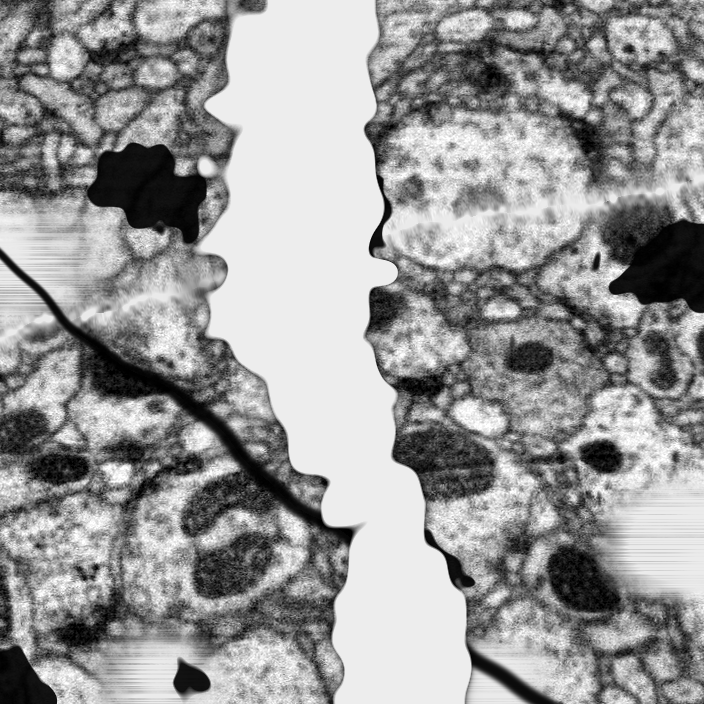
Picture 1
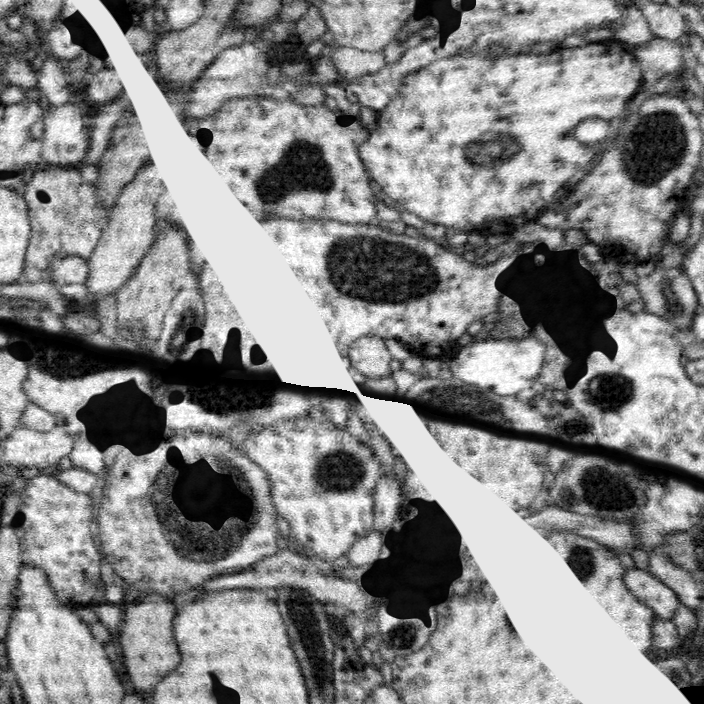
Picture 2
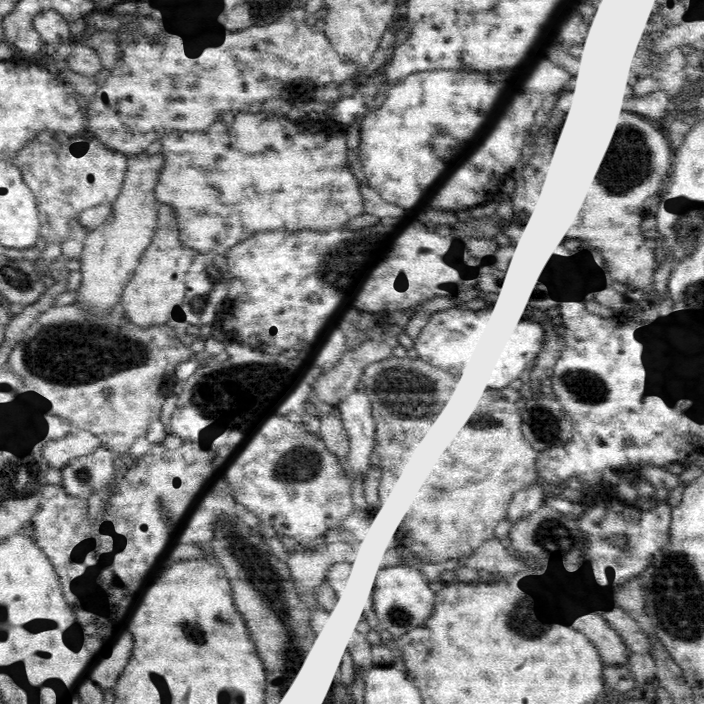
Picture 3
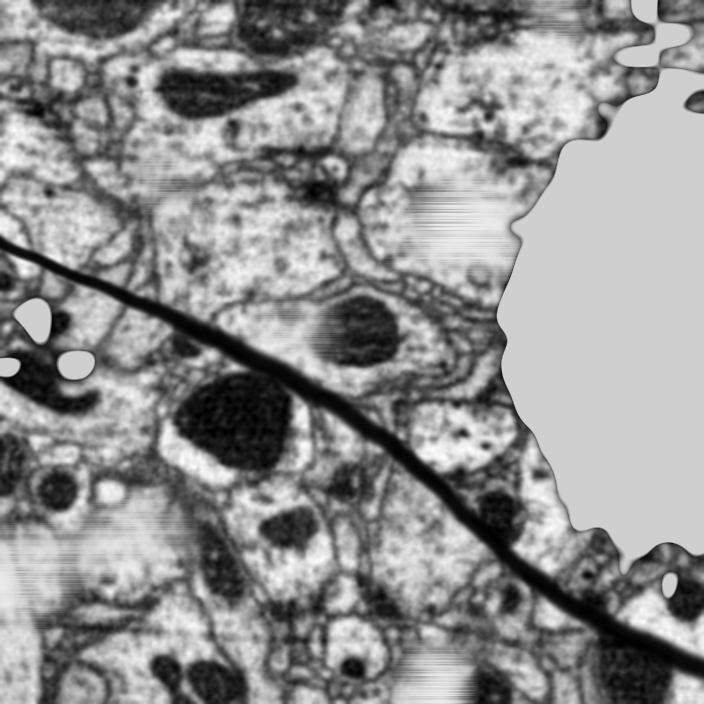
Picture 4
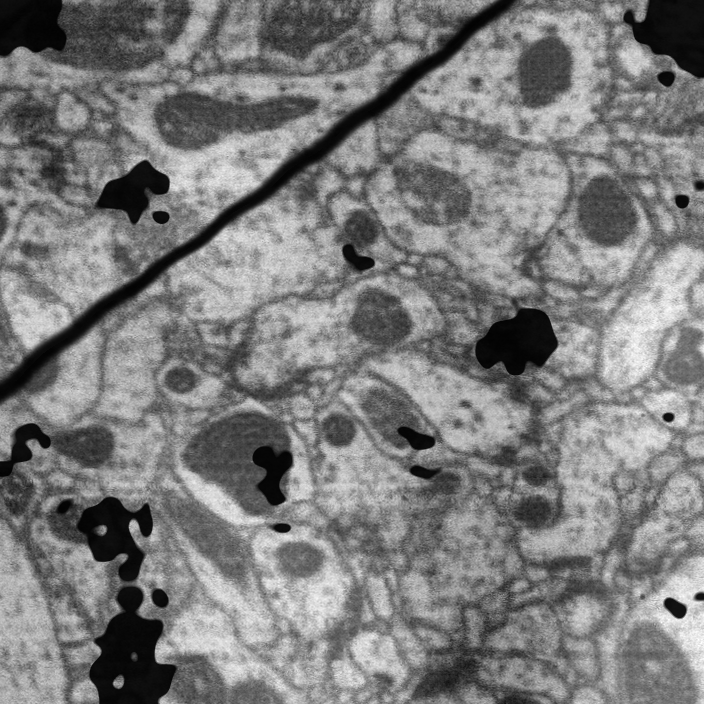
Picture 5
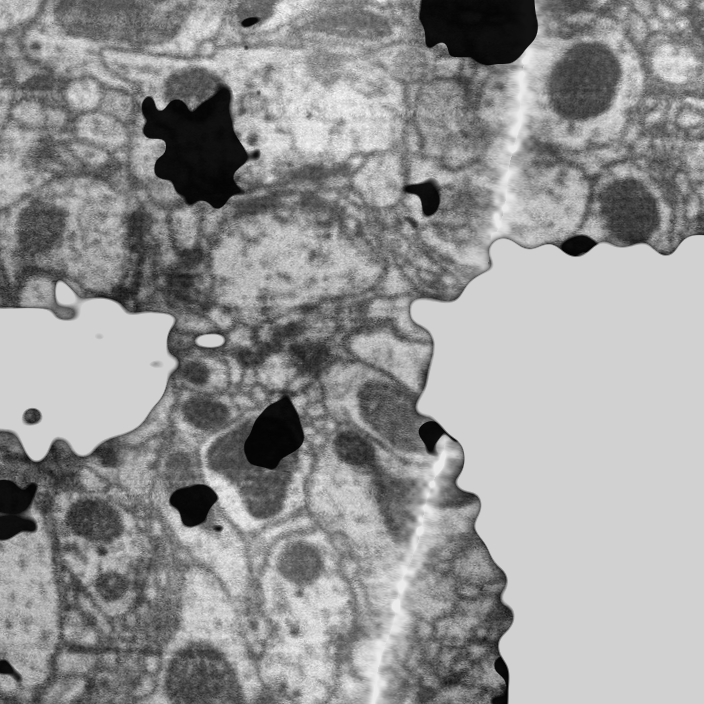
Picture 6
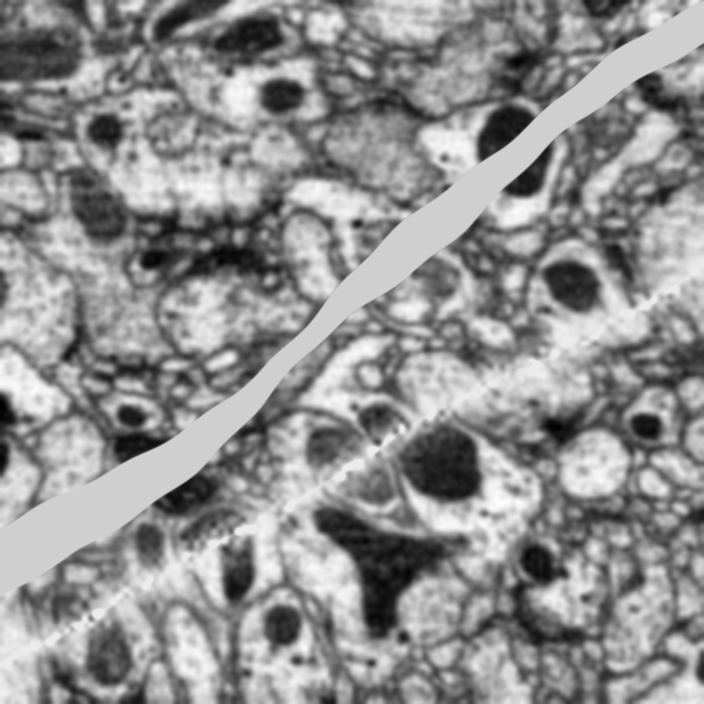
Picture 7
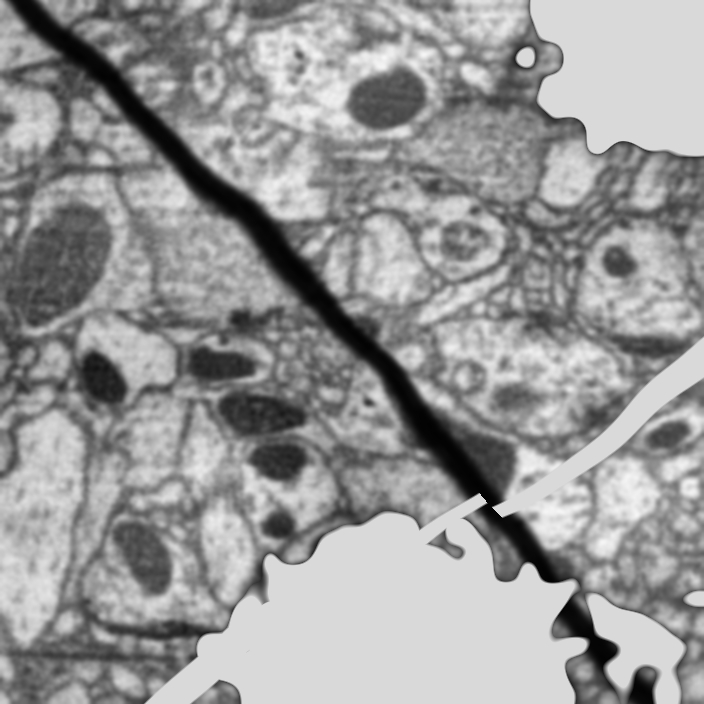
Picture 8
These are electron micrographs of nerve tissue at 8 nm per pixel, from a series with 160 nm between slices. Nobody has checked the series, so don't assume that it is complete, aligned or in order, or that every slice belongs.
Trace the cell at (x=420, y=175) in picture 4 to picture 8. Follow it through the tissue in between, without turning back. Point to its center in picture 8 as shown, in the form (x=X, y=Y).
(x=459, y=237)

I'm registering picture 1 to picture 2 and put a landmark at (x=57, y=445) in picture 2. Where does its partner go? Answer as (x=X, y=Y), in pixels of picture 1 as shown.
(x=86, y=475)

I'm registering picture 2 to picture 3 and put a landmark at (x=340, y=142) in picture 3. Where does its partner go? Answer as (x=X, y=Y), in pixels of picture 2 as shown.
(x=354, y=144)

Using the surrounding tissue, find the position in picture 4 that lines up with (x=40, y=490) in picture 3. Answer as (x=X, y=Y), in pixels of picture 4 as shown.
(x=13, y=494)

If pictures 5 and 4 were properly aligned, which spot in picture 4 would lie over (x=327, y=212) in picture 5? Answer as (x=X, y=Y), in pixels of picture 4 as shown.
(x=322, y=227)

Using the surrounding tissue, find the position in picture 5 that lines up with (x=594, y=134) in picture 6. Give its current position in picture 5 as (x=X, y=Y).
(x=554, y=135)

